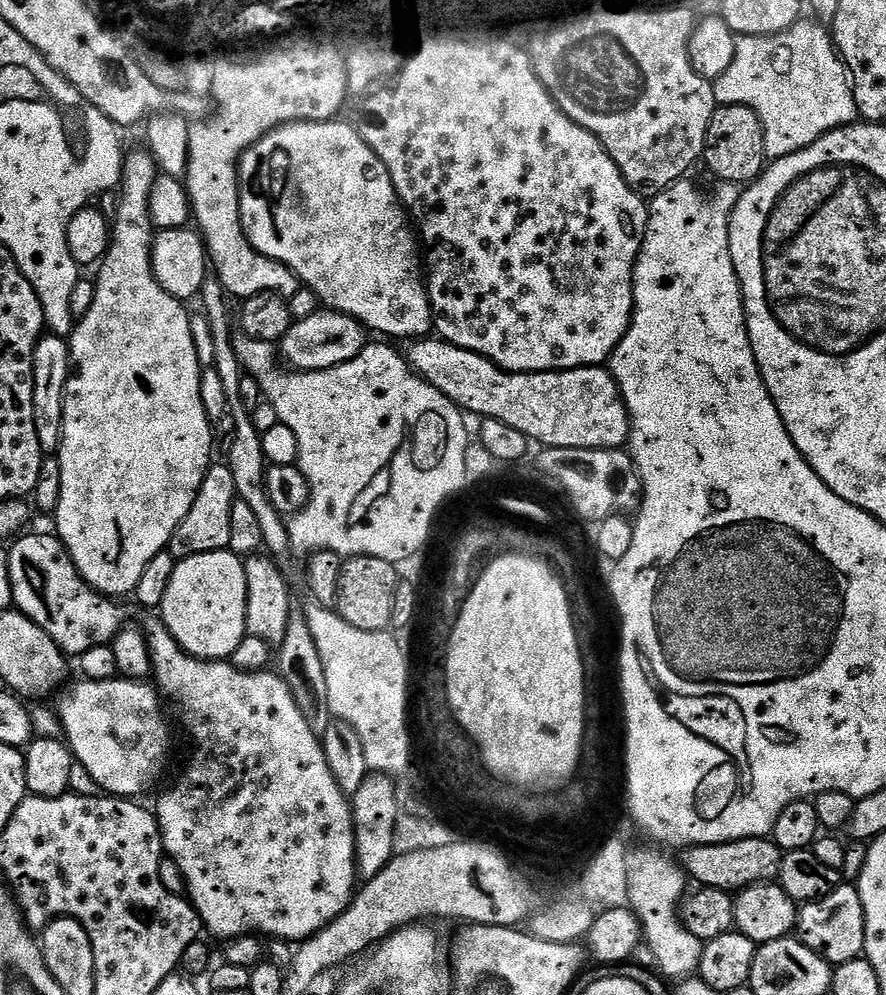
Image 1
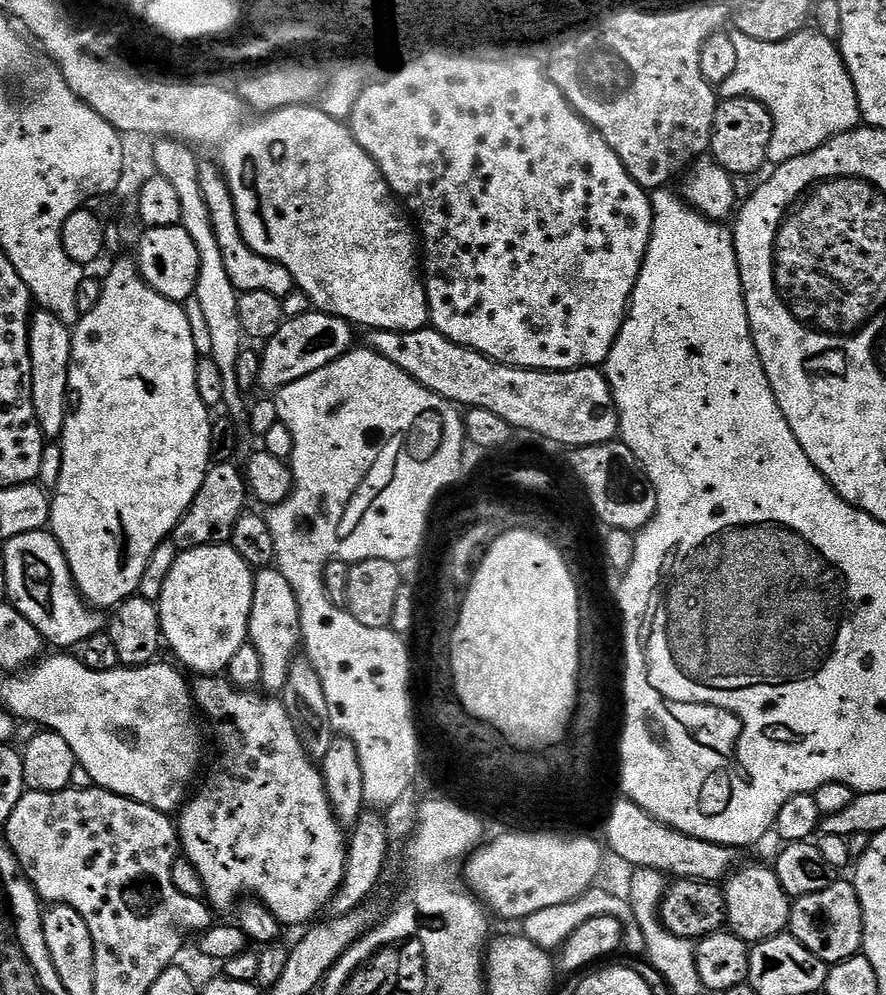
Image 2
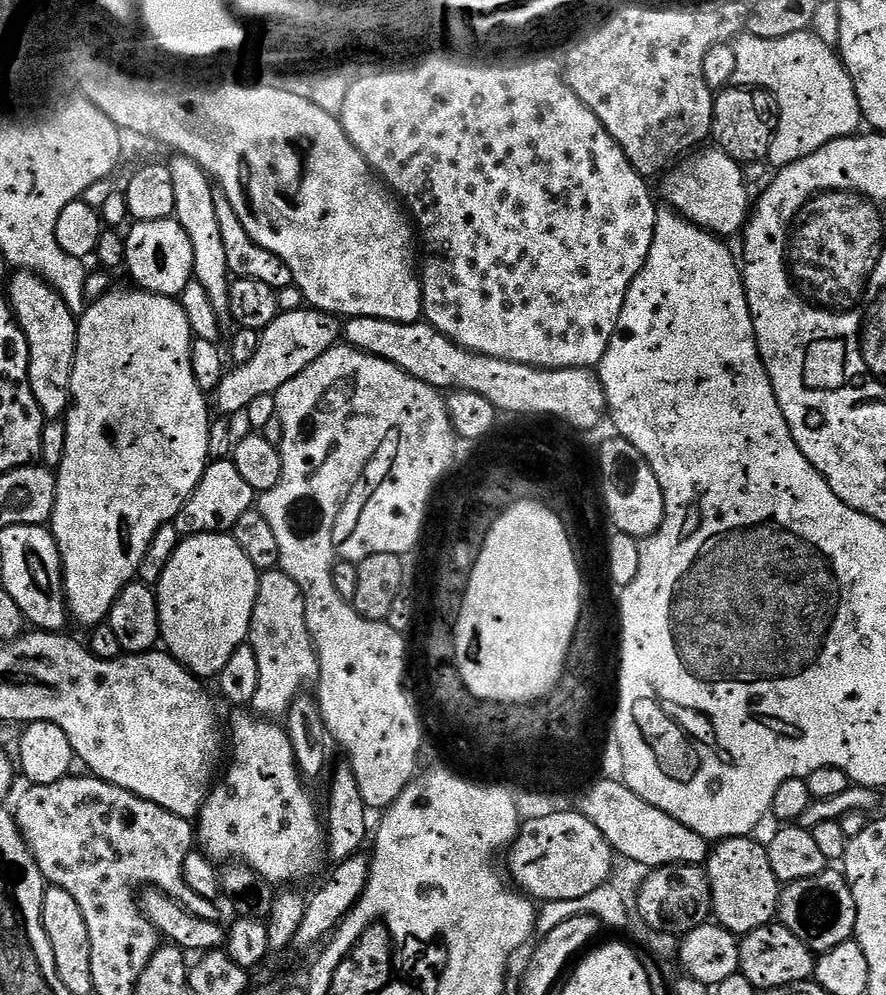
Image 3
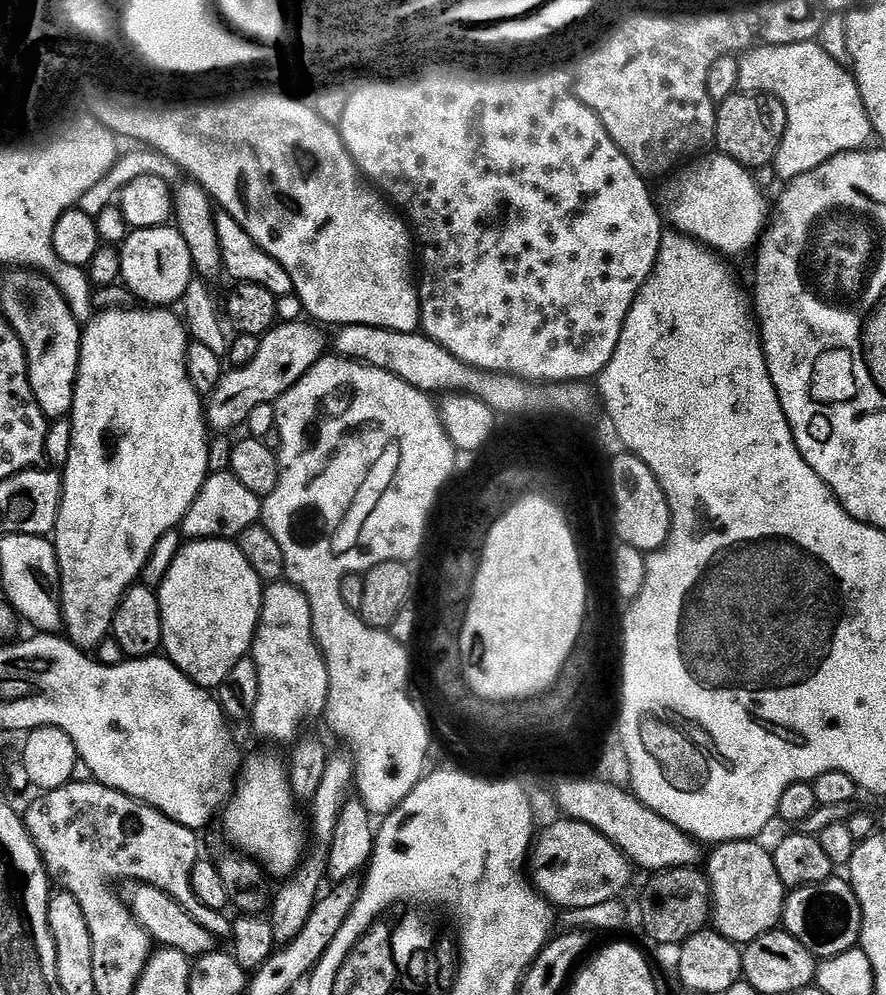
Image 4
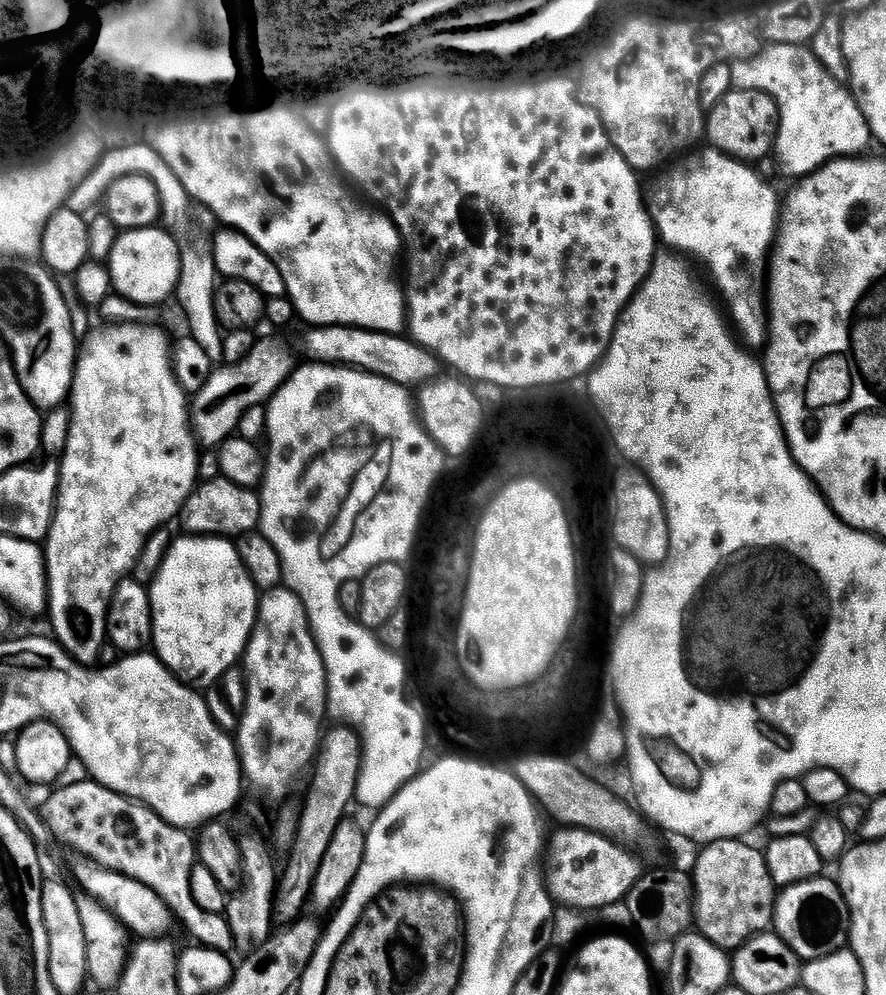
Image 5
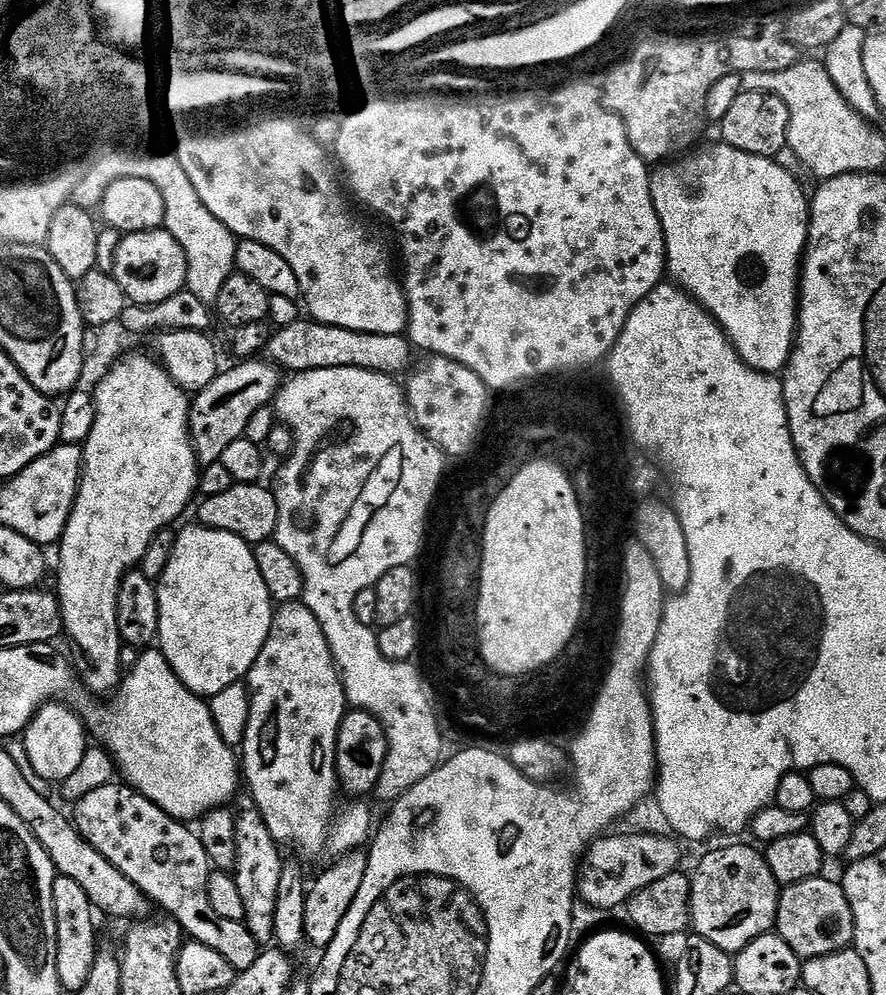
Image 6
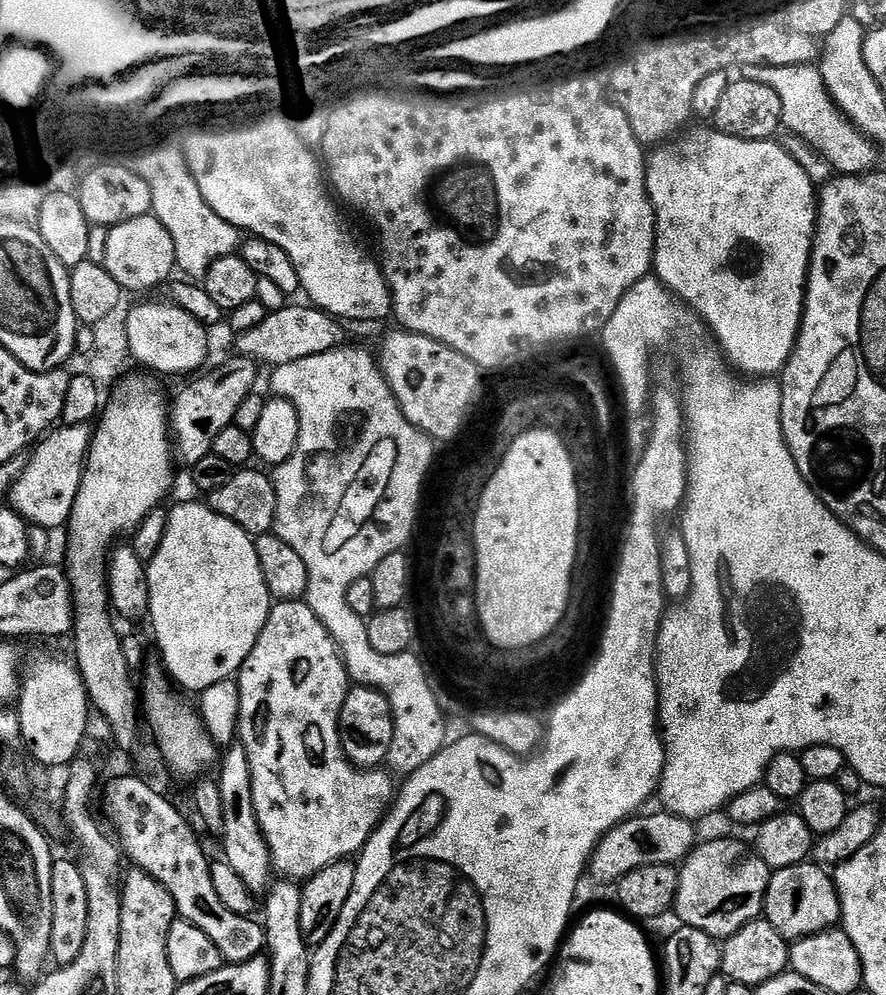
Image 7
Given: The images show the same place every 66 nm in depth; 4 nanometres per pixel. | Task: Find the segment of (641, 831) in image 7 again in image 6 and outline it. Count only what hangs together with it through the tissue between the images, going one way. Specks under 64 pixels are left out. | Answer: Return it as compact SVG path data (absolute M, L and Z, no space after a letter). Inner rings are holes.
M628 832L625 836L604 834L587 845L578 865L576 887L579 899L596 908L616 908L628 902L640 888L654 883L680 864L680 848L671 835L655 836L652 832Z

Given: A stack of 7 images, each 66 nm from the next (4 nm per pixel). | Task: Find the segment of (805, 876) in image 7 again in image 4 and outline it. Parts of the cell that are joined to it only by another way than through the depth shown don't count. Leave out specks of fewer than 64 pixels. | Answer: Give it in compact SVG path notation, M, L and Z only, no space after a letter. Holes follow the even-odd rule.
M833 878L814 886L791 889L784 902L782 928L798 938L817 961L829 960L857 947L862 930L862 910L851 883L844 878Z

